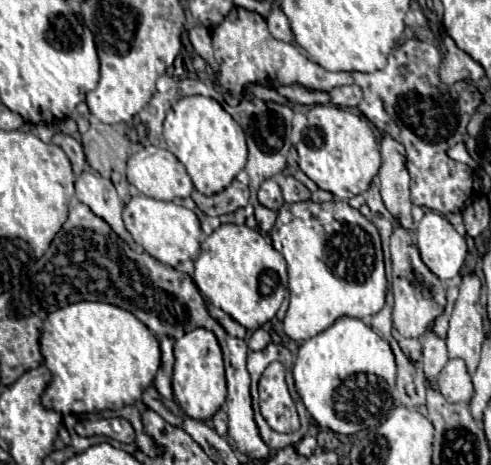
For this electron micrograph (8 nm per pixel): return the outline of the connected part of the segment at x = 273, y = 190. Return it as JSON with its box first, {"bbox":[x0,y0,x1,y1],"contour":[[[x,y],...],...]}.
{"bbox":[258,180,284,210],"contour":[[[266,180],[260,190],[258,190],[258,200],[262,206],[270,208],[270,210],[278,210],[282,204],[284,204],[284,198],[282,198],[282,192],[280,192],[280,186],[274,182],[274,180]]]}

